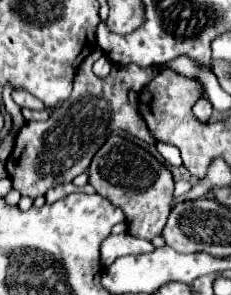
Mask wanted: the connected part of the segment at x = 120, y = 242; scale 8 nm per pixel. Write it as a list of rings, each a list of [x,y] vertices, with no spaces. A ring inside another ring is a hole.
[[[128,232],[124,234],[110,234],[100,248],[100,260],[103,266],[108,267],[116,258],[126,255],[144,254],[144,252],[154,252],[154,244],[148,240],[140,240],[136,236],[130,236]]]

